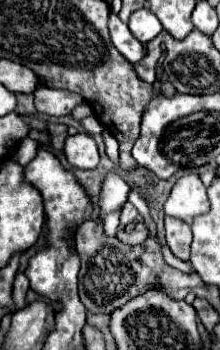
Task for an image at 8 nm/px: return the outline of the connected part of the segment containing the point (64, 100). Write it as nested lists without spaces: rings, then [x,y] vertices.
[[[38,87],[38,91],[34,91],[34,103],[38,113],[46,113],[46,115],[70,115],[70,111],[82,103],[84,99],[76,93],[70,93],[66,89],[50,89],[50,87]]]

